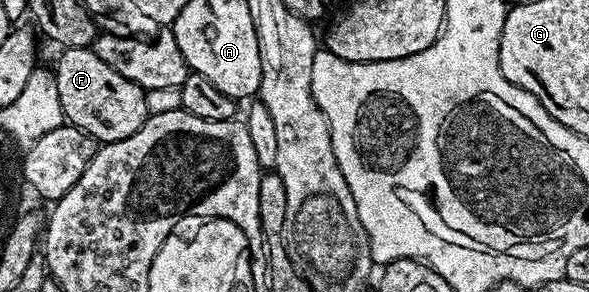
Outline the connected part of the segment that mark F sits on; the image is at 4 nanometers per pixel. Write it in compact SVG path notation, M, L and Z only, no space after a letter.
M67 47L61 54L52 70L62 114L69 126L87 131L95 141L103 144L132 137L136 129L146 124L146 92L140 85L128 81L128 77L120 77L112 65L104 65L90 47Z

